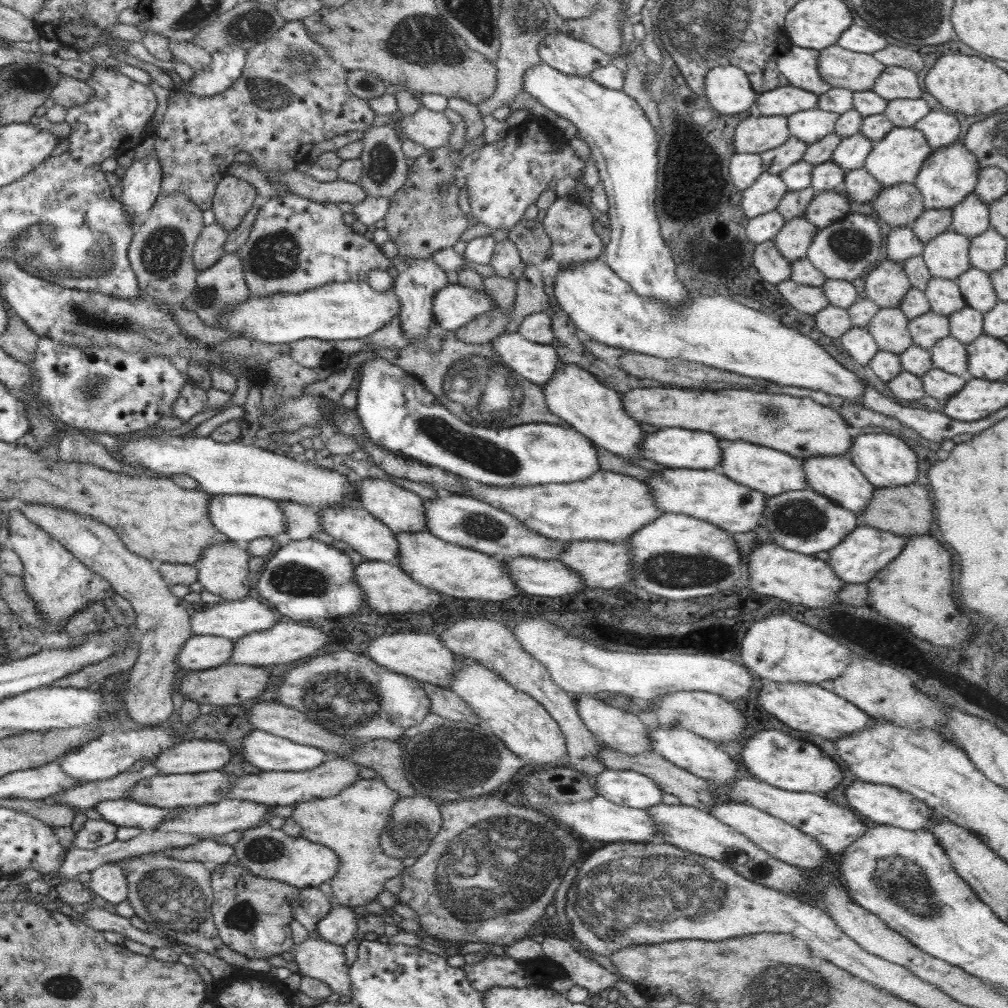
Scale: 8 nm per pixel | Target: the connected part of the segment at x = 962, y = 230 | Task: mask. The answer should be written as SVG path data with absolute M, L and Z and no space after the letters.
M968 194L963 202L951 209L952 224L951 230L971 240L980 236L989 223L989 206L984 203L978 195Z

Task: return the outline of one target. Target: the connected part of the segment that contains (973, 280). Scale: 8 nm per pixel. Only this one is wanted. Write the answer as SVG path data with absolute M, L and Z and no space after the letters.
M971 266L953 281L958 285L967 306L983 314L989 312L999 300L989 273L983 270Z

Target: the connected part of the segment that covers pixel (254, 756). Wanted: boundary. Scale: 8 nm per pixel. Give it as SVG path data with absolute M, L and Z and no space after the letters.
M257 729L244 737L243 746L241 746L241 753L242 748L244 758L250 765L257 766L262 771L268 772L312 770L328 759L327 754L322 749L292 742L287 738L275 736L274 734L269 734Z

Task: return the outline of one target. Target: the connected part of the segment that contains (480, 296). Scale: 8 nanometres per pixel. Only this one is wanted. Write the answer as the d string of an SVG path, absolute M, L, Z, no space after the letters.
M450 283L433 296L432 318L440 328L455 331L492 311L492 306L493 300L485 291Z

